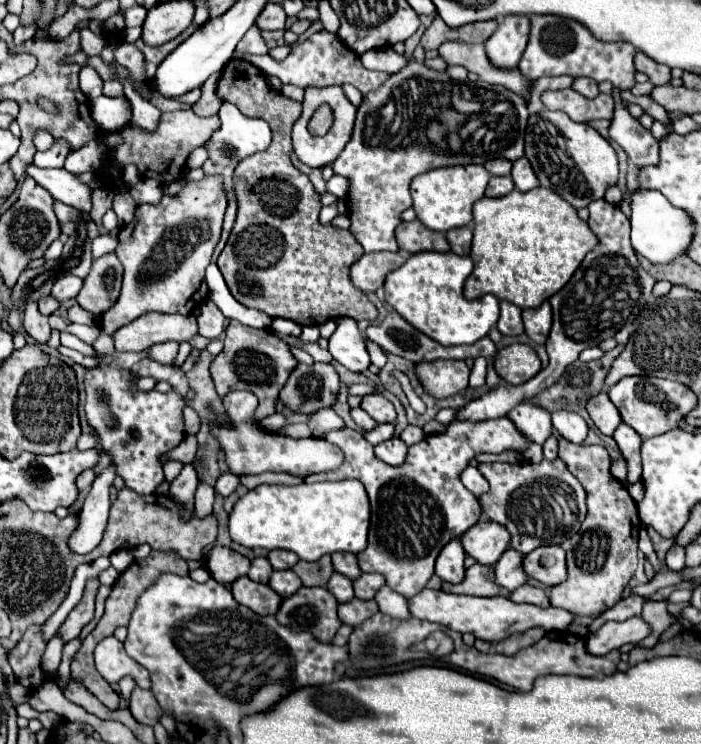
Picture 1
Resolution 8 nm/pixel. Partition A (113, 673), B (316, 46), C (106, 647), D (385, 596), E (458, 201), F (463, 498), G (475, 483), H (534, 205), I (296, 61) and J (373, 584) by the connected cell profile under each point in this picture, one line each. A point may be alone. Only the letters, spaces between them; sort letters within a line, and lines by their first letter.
A C
B I
D
E
F
G
H
J

